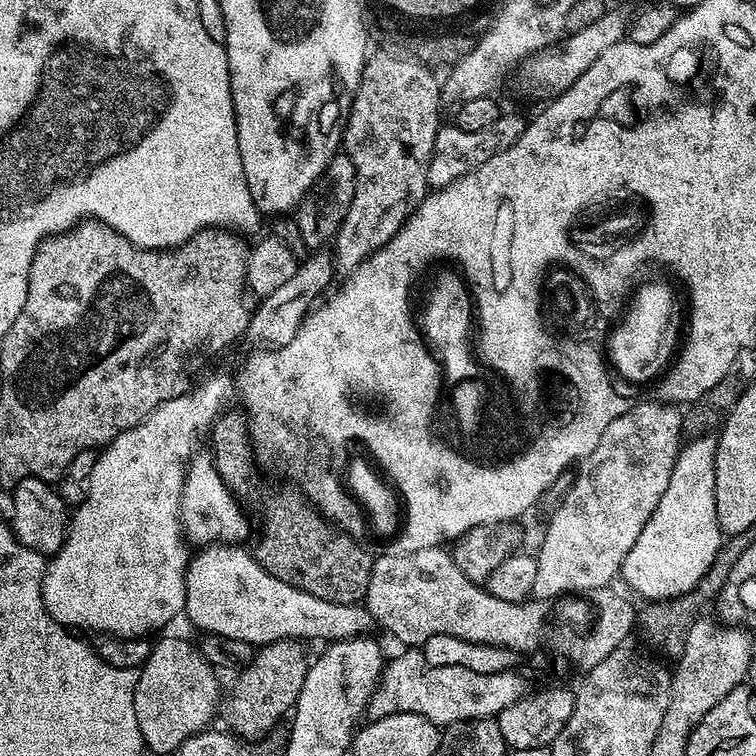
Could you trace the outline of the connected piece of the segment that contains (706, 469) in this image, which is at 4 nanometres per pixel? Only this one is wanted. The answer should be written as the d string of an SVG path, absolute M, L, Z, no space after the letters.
M707 434L689 439L681 447L662 502L658 502L654 514L650 514L650 522L642 526L642 534L630 546L630 554L626 554L620 576L638 595L645 596L645 601L686 594L710 570L719 552L722 533L714 498L716 441L715 435Z

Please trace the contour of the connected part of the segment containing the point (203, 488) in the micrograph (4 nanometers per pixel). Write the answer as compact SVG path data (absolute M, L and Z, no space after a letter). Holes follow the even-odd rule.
M193 455L184 474L184 489L180 499L180 522L182 532L189 541L201 540L201 545L244 542L248 536L248 520L235 500L233 489L218 474L211 455ZM192 539L192 540L191 540Z

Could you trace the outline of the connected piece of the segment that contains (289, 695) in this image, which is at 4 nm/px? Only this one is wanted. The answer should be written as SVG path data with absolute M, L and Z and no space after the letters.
M285 639L265 644L253 655L252 663L243 665L239 669L236 681L232 689L227 689L226 699L222 704L222 716L228 719L227 727L240 740L245 742L262 741L269 735L272 728L275 728L295 709L298 694L302 694L302 682L308 673L309 657L304 657L305 646L299 639Z

